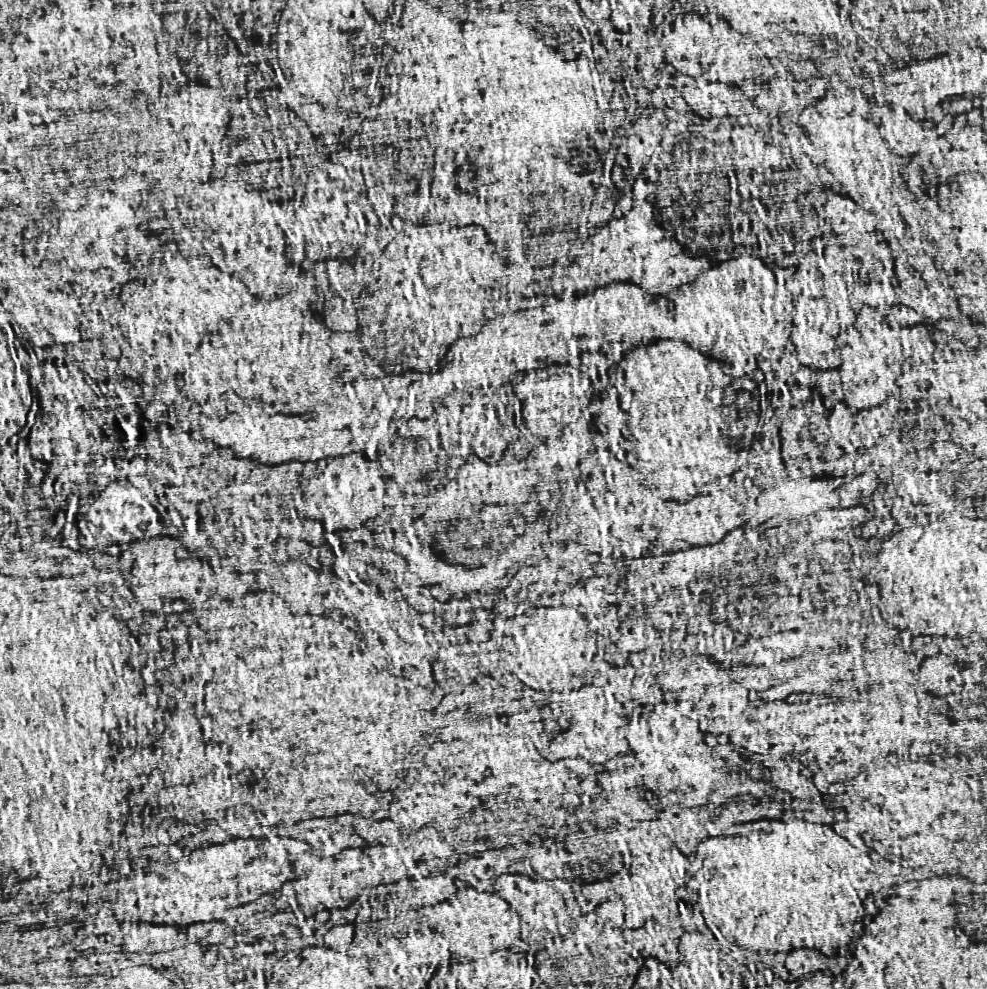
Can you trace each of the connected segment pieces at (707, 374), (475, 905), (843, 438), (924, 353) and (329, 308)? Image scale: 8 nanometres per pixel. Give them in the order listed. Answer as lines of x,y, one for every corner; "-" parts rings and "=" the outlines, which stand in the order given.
656,340
626,352
600,394
598,430
608,450
634,466
660,498
676,504
694,498
706,482
730,476
754,450
762,426
764,412
756,384
750,378
726,376
712,358
676,340
=
460,888
452,898
428,908
426,924
436,942
466,960
480,960
496,950
508,950
520,938
520,918
508,902
476,888
=
836,404
832,410
832,418
830,418
830,430
832,436
836,438
836,444
848,454
854,456
856,452
862,450
862,440
858,438
856,430
854,430
854,414
846,404
=
924,324
902,328
900,338
902,338
904,358
906,358
908,366
926,366
926,364
930,364
936,348
934,348
932,336
924,328
=
332,298
326,304
326,324
338,334
348,334
358,324
358,312
350,300

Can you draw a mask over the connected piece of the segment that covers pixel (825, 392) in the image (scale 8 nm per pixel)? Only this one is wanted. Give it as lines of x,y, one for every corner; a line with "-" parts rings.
828,370
828,372
816,372
816,392
820,392
822,396
832,398
834,402
844,402
844,388
842,388
842,380
840,374
836,370

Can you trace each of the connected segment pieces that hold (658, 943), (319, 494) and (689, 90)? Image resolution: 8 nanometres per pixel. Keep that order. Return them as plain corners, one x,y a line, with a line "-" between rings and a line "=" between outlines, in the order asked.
648,920
638,930
626,928
622,932
622,938
626,950
636,958
656,958
666,968
674,968
684,960
684,956
678,950
678,944
670,936
666,936
654,920
=
358,452
346,454
346,456
332,456
328,458
326,468
318,478
312,478
306,482
302,500
298,504
300,516
306,512
308,516
322,518
322,524
326,530
352,530
362,526
368,518
376,518
386,508
386,482
382,476
380,466
374,460
364,458
=
672,72
672,84
678,94
684,98
688,108
698,114
724,114
732,108
732,90
722,84
710,84
702,78
686,76
680,72

